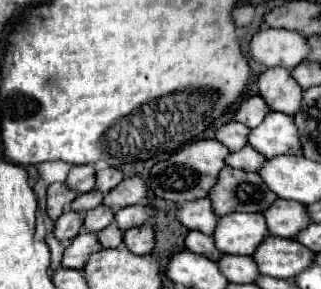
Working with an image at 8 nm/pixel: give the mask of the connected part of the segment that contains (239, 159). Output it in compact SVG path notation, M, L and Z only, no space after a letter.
M246 146L246 150L240 152L232 152L226 158L226 164L230 164L232 168L242 168L242 170L250 170L250 172L258 172L264 166L264 158L262 154L258 154L258 150L254 150L252 146Z

